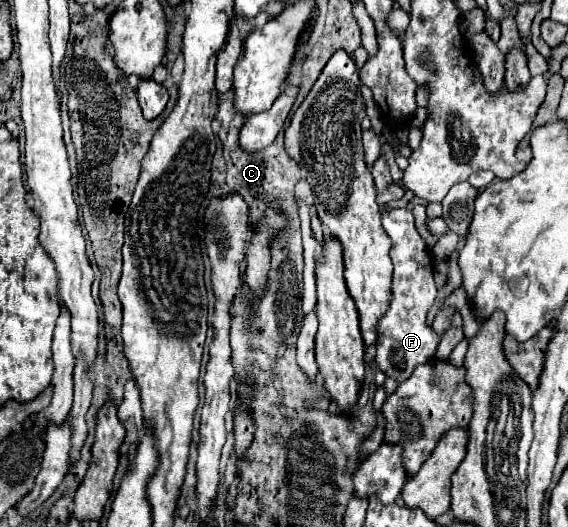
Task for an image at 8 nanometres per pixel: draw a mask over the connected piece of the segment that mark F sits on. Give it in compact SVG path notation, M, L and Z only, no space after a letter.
M407 209L387 211L383 213L383 227L391 237L391 261L395 265L395 271L391 287L393 299L389 311L379 321L375 363L387 377L393 377L401 383L413 373L417 365L427 363L435 357L441 337L427 323L427 313L435 301L437 287L433 281L433 259L423 237L415 229L413 213Z

